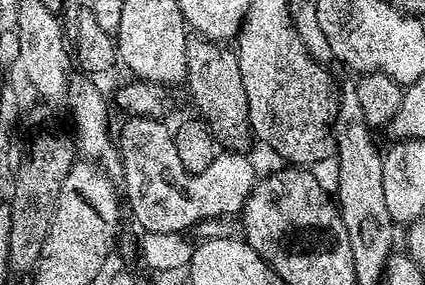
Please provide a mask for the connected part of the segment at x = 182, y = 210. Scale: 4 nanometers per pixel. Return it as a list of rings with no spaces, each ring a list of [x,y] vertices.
[[[135,115],[124,120],[119,135],[119,150],[123,165],[124,198],[129,198],[129,211],[133,219],[145,233],[175,233],[180,235],[196,228],[203,219],[220,220],[221,215],[236,216],[245,207],[247,197],[253,191],[253,184],[258,182],[259,174],[245,153],[219,153],[207,165],[205,171],[188,171],[183,169],[183,161],[179,161],[179,153],[175,149],[173,131],[161,119],[149,119],[146,115]]]

